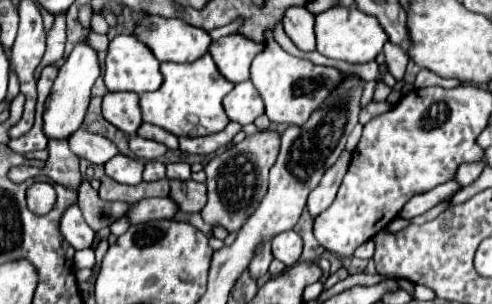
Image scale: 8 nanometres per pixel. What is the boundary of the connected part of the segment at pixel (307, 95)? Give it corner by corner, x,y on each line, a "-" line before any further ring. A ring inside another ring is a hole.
269,41
263,51
251,63
251,83
259,91
265,103
265,115
271,123
303,125
309,115
321,105
321,101
337,87
341,81
341,71
333,67
315,65
309,59
299,59
285,53
277,41

